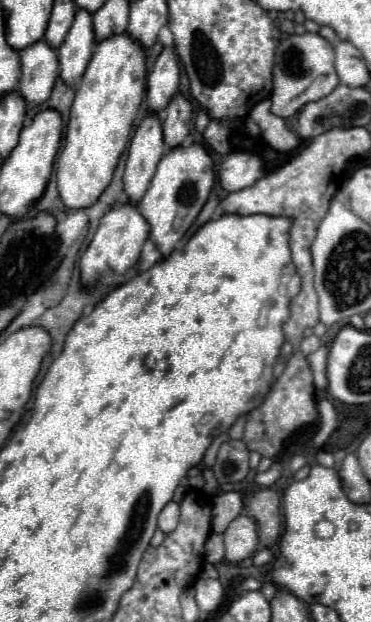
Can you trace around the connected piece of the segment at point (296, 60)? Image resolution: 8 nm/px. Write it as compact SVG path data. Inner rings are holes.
M303 34L303 36L287 36L281 40L275 52L275 68L273 68L273 114L281 118L289 118L297 114L307 102L321 100L329 96L339 84L337 72L333 68L333 46L321 38L319 34Z

